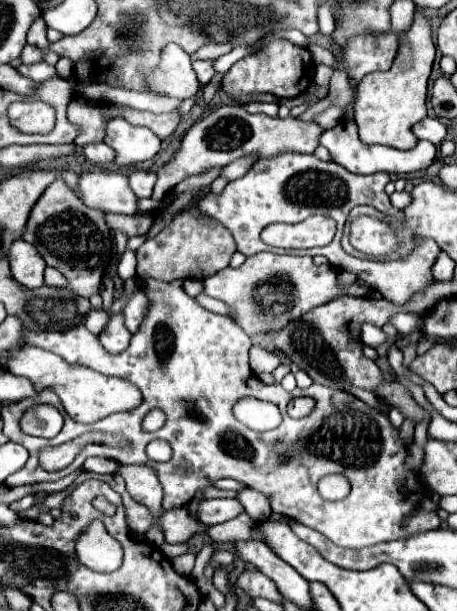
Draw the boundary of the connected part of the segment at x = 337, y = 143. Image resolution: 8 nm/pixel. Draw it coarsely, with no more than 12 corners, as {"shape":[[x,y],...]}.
{"shape":[[353,120],[325,130],[331,160],[353,174],[407,174],[433,164],[437,148],[367,146]]}

